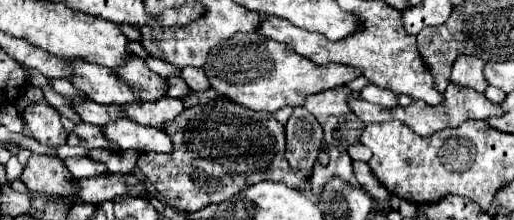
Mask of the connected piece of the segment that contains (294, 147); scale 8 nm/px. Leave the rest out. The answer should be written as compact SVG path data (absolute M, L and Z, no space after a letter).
M295 107L293 115L285 123L285 133L287 133L285 157L291 169L311 175L319 143L323 141L323 131L317 119L305 107Z

